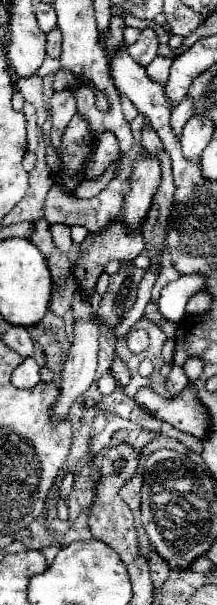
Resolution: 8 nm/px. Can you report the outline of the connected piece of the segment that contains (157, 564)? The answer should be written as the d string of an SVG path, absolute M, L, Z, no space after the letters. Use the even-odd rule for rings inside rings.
M154 551L152 553L152 557L150 557L150 575L152 575L152 583L154 583L154 587L158 589L158 587L162 587L164 585L164 581L166 581L166 577L168 577L168 573L170 573L170 567L166 567L166 561Z

